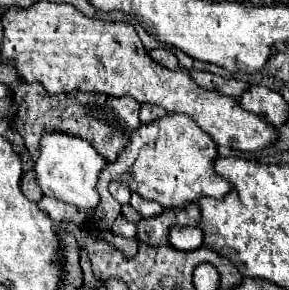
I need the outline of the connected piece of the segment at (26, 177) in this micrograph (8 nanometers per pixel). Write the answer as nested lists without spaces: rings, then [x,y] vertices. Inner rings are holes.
[[[26,170],[26,172],[22,174],[20,190],[22,190],[22,194],[24,194],[28,200],[38,202],[38,200],[42,198],[42,190],[40,190],[40,188],[38,188],[38,184],[34,182],[34,170]]]

